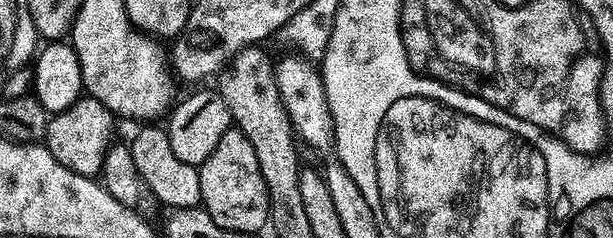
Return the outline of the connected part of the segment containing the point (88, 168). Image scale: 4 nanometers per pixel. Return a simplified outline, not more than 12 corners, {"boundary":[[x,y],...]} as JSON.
{"boundary":[[82,97],[50,118],[43,145],[59,165],[100,176],[113,112]]}

